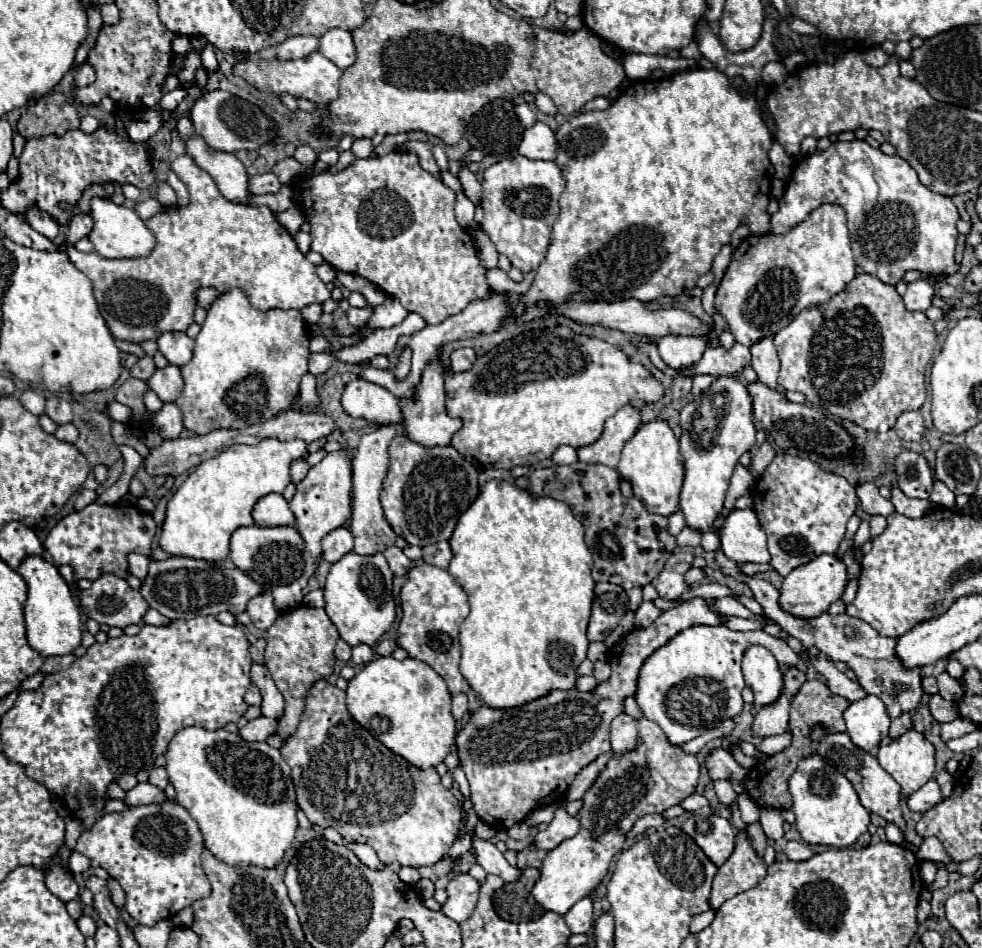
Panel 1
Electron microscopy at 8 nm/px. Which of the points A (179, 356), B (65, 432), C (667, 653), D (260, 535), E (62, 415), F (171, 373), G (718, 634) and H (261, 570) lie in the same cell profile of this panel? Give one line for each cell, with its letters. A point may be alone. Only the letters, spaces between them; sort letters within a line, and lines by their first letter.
A
B
C G
D H
E
F

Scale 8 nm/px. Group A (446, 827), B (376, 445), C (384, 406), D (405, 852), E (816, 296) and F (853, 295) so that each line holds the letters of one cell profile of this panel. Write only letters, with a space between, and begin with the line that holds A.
A D
B
C
E
F

